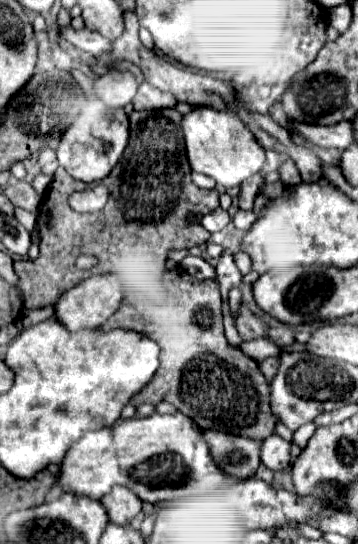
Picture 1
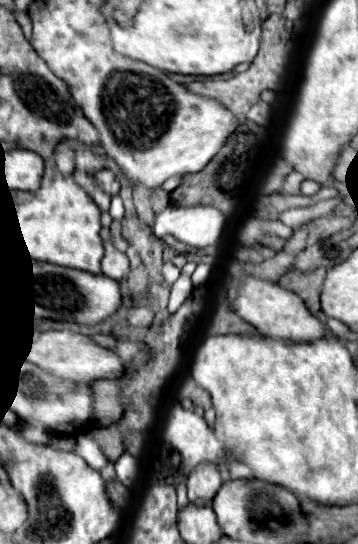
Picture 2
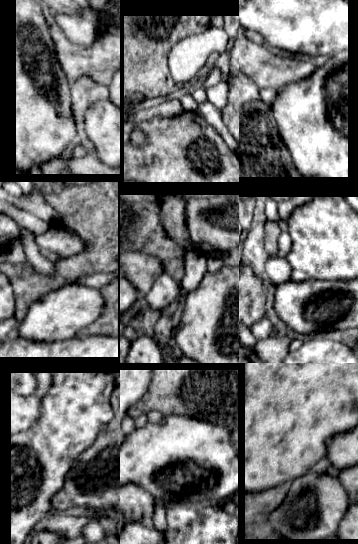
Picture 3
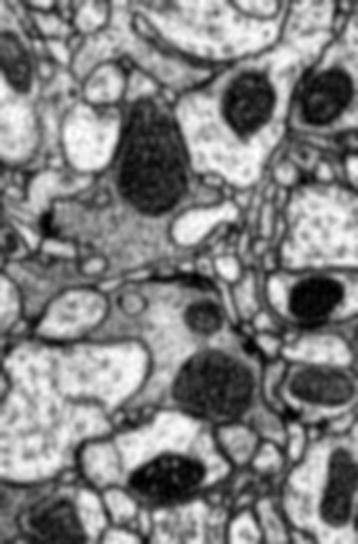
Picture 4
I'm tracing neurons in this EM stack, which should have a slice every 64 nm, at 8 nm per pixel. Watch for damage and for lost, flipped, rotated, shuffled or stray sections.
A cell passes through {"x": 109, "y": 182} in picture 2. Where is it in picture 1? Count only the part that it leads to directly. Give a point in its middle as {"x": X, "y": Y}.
{"x": 289, "y": 174}

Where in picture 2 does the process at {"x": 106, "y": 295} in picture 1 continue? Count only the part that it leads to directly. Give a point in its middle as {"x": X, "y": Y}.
{"x": 278, "y": 314}

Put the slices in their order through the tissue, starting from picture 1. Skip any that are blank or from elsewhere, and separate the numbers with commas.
1, 4, 3, 2

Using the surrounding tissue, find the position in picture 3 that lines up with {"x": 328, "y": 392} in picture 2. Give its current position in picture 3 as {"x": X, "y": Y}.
{"x": 266, "y": 392}

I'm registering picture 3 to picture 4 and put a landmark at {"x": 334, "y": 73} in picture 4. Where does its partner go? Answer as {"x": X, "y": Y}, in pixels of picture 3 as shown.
{"x": 110, "y": 449}

